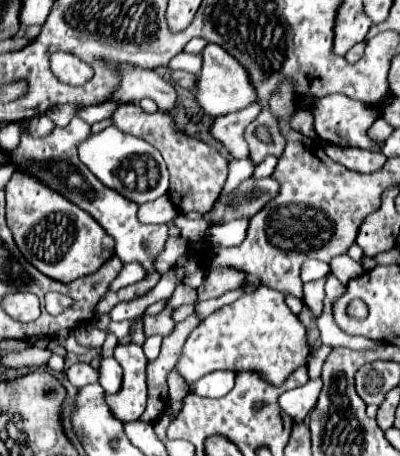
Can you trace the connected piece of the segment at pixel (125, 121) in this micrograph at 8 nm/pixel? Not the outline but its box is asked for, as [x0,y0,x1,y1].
[111,104,229,214]

